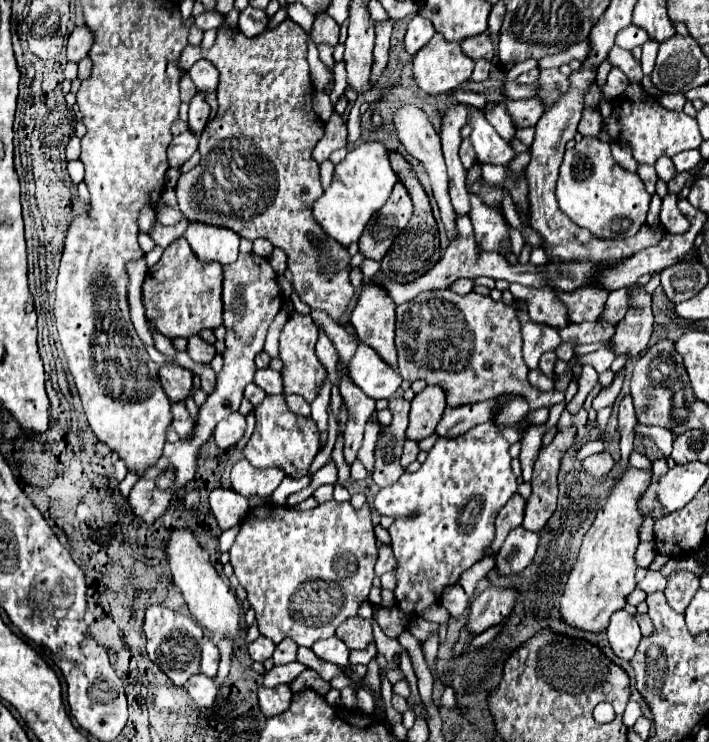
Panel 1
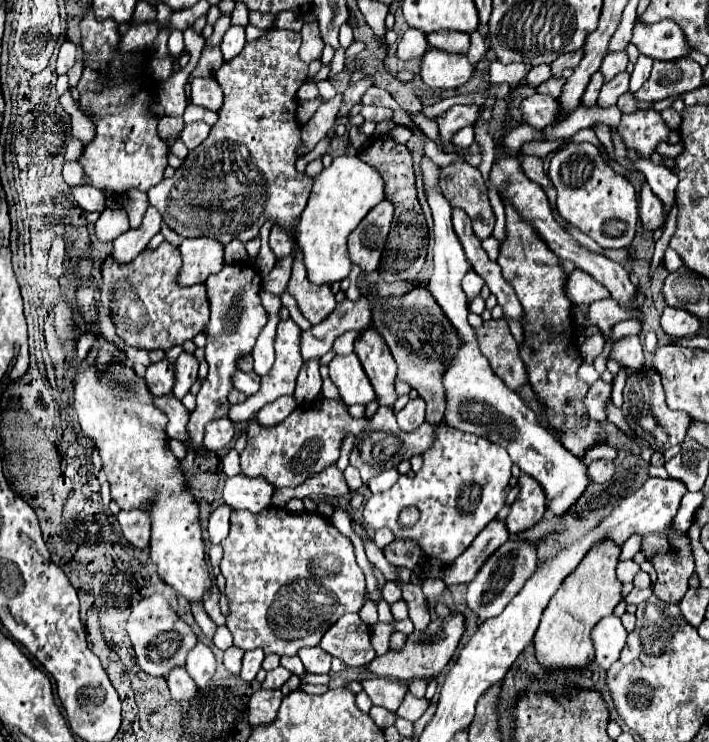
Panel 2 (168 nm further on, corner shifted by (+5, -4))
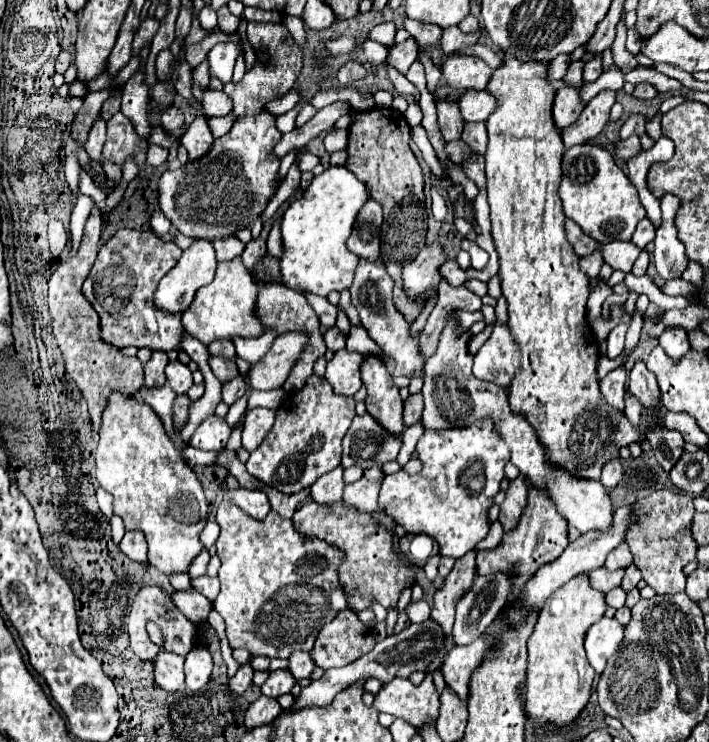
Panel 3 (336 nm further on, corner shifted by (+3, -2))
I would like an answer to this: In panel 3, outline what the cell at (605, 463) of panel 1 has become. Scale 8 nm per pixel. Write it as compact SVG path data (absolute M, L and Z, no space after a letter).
M613 458L613 462L607 462L601 470L601 484L605 486L605 490L613 490L617 486L617 482L623 476L623 468L621 462L617 458Z

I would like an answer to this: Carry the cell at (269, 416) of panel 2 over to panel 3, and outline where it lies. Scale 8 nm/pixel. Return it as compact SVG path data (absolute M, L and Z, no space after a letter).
M253 408L247 412L243 424L243 448L247 452L253 452L263 442L263 438L273 426L273 418L275 410L271 408Z

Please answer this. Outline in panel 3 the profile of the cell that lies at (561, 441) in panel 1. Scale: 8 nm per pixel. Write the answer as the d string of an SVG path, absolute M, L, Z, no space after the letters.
M519 474L515 480L511 480L511 486L507 490L507 498L501 504L499 522L503 524L505 532L513 530L513 526L517 526L517 520L521 520L521 514L527 506L527 496L529 496L529 482L523 474Z

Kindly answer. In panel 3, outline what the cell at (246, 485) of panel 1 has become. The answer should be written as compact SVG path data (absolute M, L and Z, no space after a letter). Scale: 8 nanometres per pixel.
M231 488L227 490L227 498L229 502L233 502L235 506L239 506L243 512L247 512L249 516L263 520L267 516L267 512L271 510L269 500L265 496L265 492L261 490L249 490L249 488Z

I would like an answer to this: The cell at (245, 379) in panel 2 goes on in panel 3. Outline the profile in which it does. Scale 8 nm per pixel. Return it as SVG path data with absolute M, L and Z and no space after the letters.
M211 356L211 358L209 358L209 366L211 366L213 374L215 374L223 384L225 384L225 382L231 382L233 378L239 378L239 376L241 376L241 372L239 372L239 368L237 368L235 362L225 360L225 358L219 358L219 356Z

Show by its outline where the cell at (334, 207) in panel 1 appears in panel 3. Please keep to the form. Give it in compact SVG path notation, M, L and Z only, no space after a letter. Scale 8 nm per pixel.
M329 166L323 174L313 178L301 200L291 200L291 206L281 220L285 246L281 274L285 286L319 296L327 296L333 290L341 292L351 286L359 258L347 250L347 238L367 200L369 190L365 182L361 182L345 166Z

